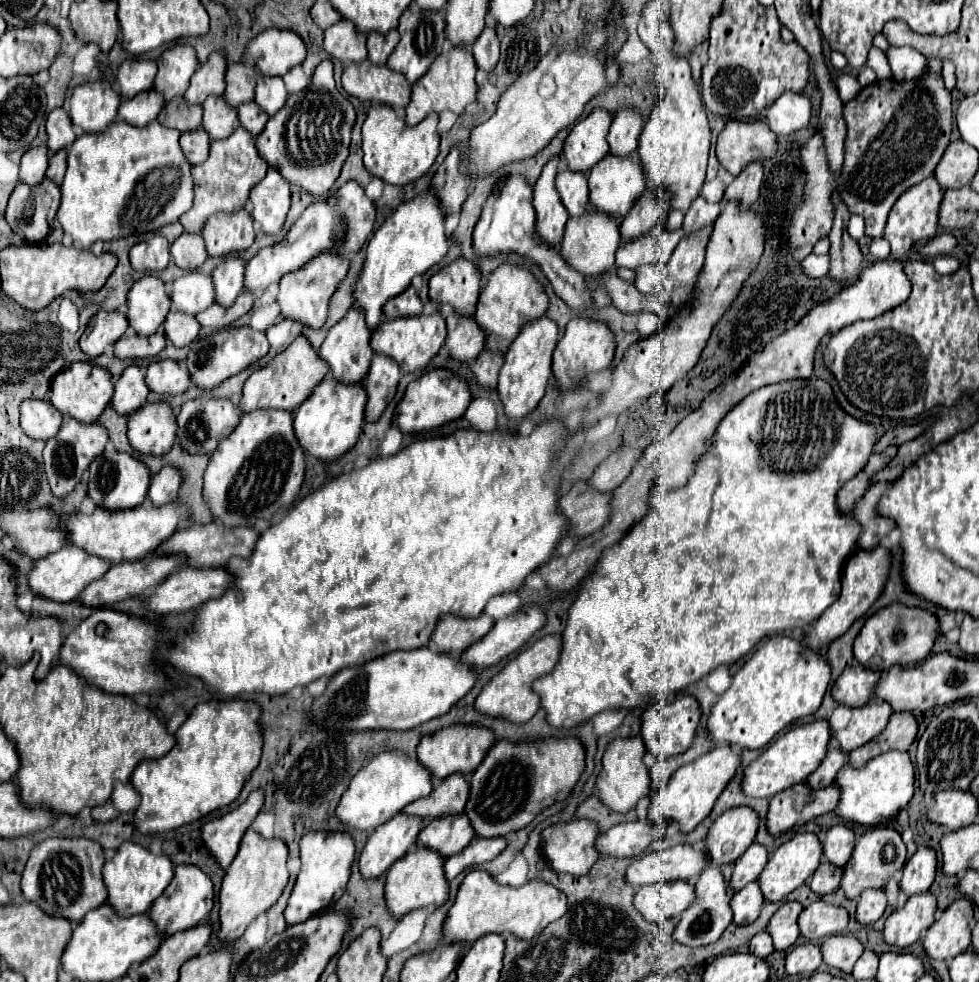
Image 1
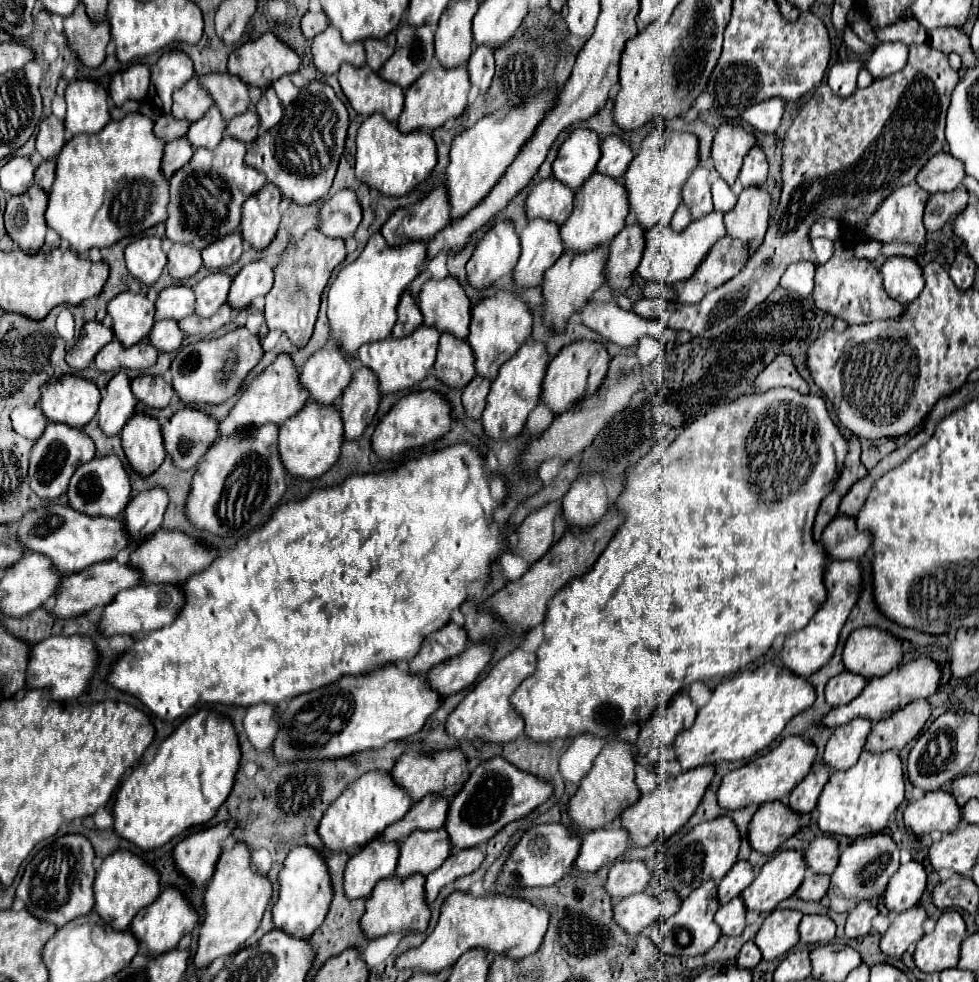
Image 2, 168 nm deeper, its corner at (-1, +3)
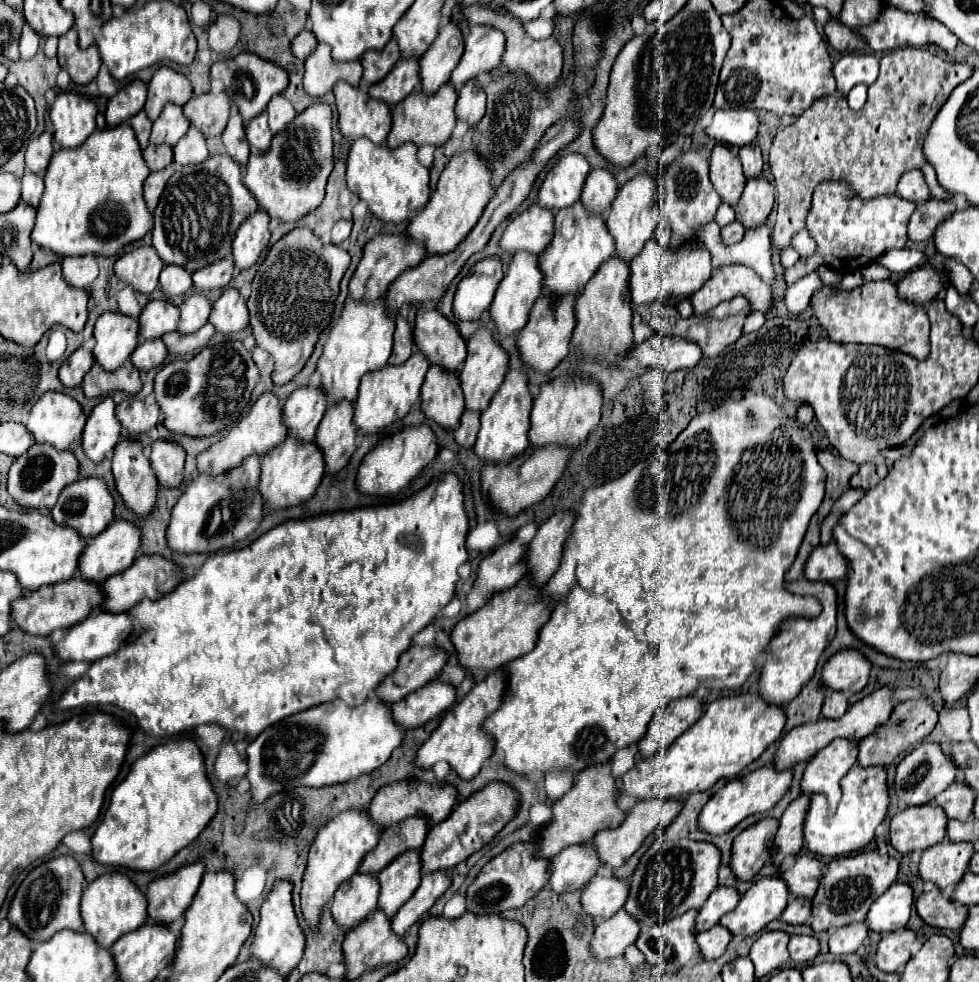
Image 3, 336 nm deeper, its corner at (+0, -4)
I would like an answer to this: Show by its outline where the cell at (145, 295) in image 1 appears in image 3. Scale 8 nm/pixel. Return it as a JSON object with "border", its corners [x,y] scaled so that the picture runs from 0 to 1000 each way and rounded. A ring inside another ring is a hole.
{"border":[[[108,318],[98,326],[96,365],[106,377],[123,375],[141,352],[141,326],[123,318]]]}

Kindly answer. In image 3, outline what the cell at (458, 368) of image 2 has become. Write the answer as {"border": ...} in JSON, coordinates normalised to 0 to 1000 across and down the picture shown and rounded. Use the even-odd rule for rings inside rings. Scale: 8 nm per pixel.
{"border":[[[439,373],[431,393],[431,418],[439,428],[454,436],[464,436],[468,432],[474,420],[474,401],[468,379],[456,381],[451,373]]]}

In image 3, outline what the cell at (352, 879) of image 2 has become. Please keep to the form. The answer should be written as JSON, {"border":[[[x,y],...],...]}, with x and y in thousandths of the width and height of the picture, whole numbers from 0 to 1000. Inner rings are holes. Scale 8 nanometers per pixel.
{"border":[[[364,888],[341,908],[339,933],[353,947],[376,935],[386,923],[386,892]]]}

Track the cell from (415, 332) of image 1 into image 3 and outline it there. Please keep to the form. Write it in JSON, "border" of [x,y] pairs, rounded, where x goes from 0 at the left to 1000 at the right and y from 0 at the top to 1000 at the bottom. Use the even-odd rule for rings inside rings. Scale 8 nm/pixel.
{"border":[[[423,358],[411,373],[394,371],[390,377],[382,377],[382,381],[374,381],[374,385],[370,385],[368,389],[366,409],[362,411],[362,430],[366,438],[370,442],[384,442],[384,440],[390,440],[394,434],[402,432],[404,428],[413,426],[429,403],[429,395],[437,375],[439,375],[439,369],[435,369],[431,360]]]}

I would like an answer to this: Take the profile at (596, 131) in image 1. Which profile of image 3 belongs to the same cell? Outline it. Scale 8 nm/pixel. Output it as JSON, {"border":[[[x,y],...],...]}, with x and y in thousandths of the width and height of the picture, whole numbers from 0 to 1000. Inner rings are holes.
{"border":[[[576,157],[554,185],[550,208],[562,214],[572,214],[590,206],[594,189],[603,175],[603,167],[594,157]]]}

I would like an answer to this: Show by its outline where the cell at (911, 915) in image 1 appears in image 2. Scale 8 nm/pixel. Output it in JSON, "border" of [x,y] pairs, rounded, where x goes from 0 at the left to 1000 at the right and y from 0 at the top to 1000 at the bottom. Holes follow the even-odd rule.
{"border":[[[933,924],[914,934],[910,944],[900,954],[900,968],[906,975],[920,975],[931,960],[943,954],[943,940],[947,932],[941,924]]]}

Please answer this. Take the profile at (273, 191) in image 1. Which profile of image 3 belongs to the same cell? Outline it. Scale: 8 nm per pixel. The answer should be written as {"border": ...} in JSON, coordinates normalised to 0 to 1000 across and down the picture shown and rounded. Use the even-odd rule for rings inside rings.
{"border":[[[261,214],[255,222],[251,222],[251,226],[247,226],[237,246],[241,275],[259,271],[268,261],[268,257],[274,253],[274,244],[276,244],[274,228],[276,228],[276,220],[270,214]]]}

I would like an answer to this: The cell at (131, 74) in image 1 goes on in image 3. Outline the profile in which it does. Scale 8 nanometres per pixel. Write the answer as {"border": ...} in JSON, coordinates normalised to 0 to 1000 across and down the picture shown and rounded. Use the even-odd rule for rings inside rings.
{"border":[[[145,81],[131,84],[121,96],[116,96],[108,110],[110,128],[121,128],[123,124],[133,122],[147,110],[149,104],[149,86]]]}

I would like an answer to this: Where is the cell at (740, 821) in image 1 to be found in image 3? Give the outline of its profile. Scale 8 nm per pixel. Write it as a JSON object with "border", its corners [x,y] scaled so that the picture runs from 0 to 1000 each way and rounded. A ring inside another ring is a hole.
{"border":[[[697,853],[678,866],[678,855],[672,855],[656,872],[648,892],[644,894],[644,912],[637,921],[637,927],[644,929],[650,937],[658,939],[660,935],[682,937],[705,925],[717,925],[725,908],[733,904],[735,878],[737,870],[727,857]]]}

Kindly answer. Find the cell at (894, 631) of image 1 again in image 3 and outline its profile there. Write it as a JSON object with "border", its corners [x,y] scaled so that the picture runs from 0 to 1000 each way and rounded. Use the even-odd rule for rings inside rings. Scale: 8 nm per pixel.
{"border":[[[860,660],[844,676],[840,684],[840,695],[858,705],[874,707],[889,692],[891,674],[872,660]]]}

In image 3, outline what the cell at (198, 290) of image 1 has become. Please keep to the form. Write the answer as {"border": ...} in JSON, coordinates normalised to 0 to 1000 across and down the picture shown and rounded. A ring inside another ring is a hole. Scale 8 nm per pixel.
{"border":[[[153,305],[143,320],[143,346],[157,346],[182,332],[182,312],[172,305]]]}

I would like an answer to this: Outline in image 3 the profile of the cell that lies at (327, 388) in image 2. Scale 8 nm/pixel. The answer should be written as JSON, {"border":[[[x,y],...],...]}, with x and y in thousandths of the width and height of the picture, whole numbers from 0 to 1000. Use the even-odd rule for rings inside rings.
{"border":[[[311,393],[300,397],[300,401],[290,411],[290,432],[294,440],[306,450],[315,450],[323,444],[325,432],[333,420],[333,405],[325,393]]]}

